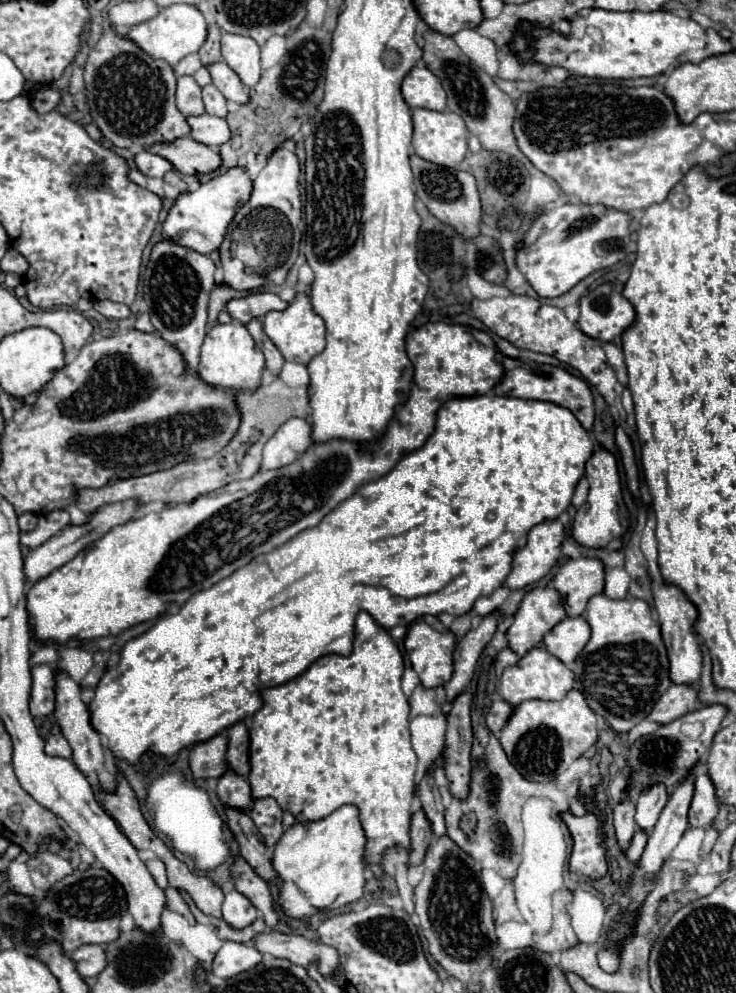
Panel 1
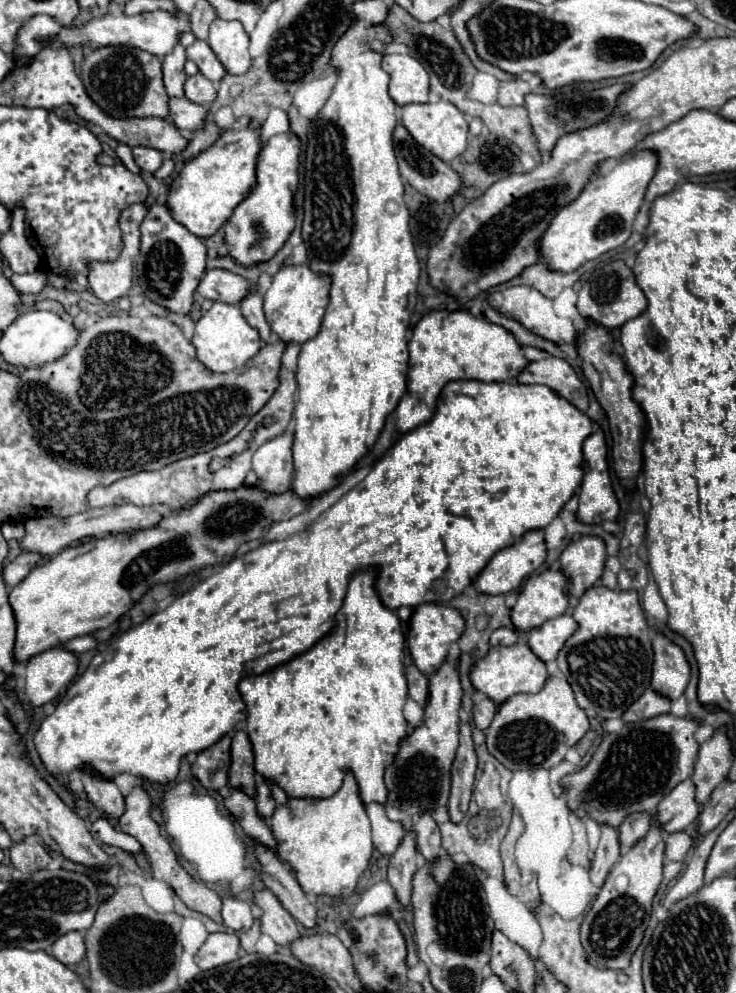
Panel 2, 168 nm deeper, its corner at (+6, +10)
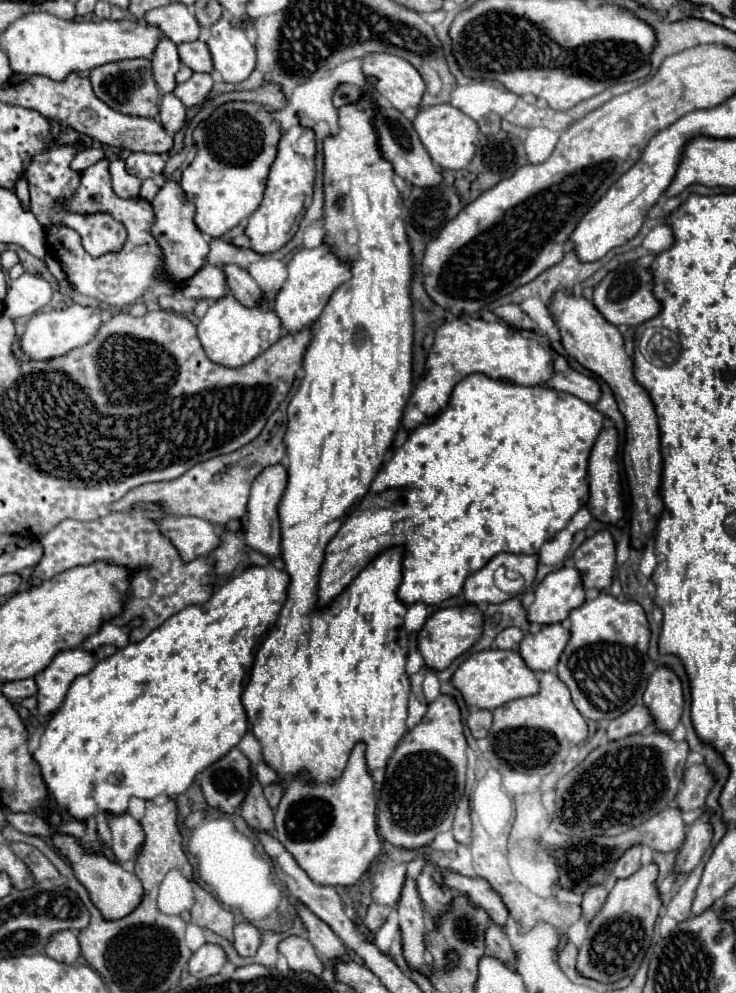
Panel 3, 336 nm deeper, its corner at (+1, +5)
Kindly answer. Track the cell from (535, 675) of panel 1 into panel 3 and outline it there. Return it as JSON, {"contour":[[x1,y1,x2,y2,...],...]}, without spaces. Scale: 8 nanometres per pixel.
{"contour":[[487,649,487,651,473,653,455,671,453,685,463,693,467,705,475,705,475,707,489,709,489,711,513,699,529,697,539,691,539,679,535,671,527,667,527,663,517,651,503,651,503,649]]}

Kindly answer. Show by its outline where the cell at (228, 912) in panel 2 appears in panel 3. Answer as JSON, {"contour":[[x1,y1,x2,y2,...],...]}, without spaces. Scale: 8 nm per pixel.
{"contour":[[241,921,235,925,235,947,243,957,249,957,257,951,261,943,261,931,253,927,249,921]]}

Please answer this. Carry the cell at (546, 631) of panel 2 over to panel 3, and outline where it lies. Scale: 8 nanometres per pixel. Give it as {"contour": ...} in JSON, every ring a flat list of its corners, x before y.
{"contour":[[561,623,543,625,539,631,529,633,519,647,521,657,533,671,551,671,557,665,557,657,561,657,561,649,565,649,565,641,569,641,569,629]]}

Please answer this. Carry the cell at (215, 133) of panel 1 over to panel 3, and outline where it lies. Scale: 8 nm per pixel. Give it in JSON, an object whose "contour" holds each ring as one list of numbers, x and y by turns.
{"contour":[[173,93,163,95,161,107,159,107,159,121,161,121,161,125,165,127,165,131,169,135,175,135,179,129,185,127,185,123,187,123,187,109]]}

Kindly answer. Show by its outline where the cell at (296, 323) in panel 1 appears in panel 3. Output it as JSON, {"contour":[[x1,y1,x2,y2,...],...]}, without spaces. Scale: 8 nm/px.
{"contour":[[319,245,317,249,297,251,293,255,293,259,287,263,287,271,289,271,289,277,275,297,273,311,281,319,283,329,289,333,301,331,303,327,309,327,313,321,317,321,319,315,323,313,325,305,329,303,333,291,341,283,349,281,349,277,351,277,349,265,339,263,337,257,327,249,327,245]]}

